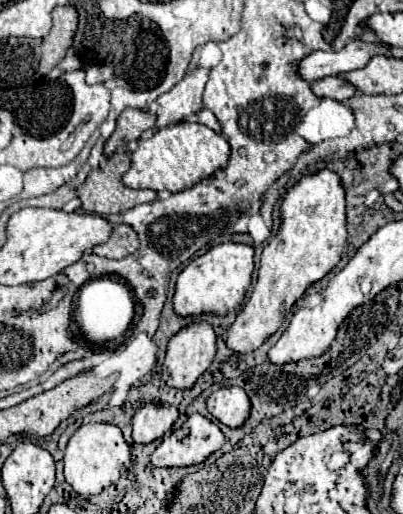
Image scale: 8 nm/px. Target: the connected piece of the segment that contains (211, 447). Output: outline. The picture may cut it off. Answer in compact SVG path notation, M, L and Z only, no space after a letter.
M191 414L187 422L167 432L151 454L153 466L193 466L223 446L223 432L209 418Z

